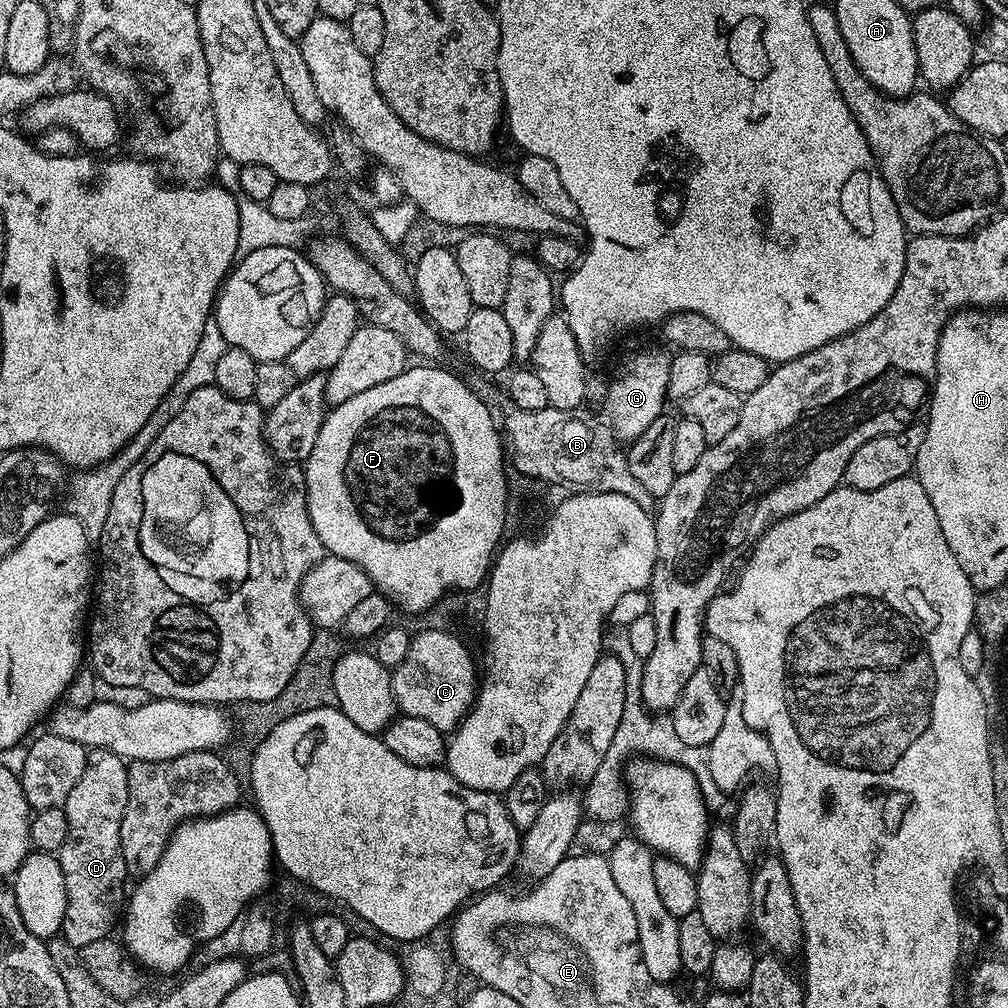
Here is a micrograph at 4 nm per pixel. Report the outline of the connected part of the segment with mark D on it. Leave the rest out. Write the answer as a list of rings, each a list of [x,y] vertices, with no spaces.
[[[105,748],[89,751],[88,761],[82,770],[82,778],[74,782],[74,790],[62,806],[66,814],[68,829],[66,842],[60,847],[58,859],[62,866],[62,878],[66,882],[66,918],[62,929],[62,938],[80,949],[99,939],[113,935],[112,927],[117,927],[122,916],[122,905],[126,900],[124,880],[129,879],[128,867],[122,858],[122,814],[126,814],[128,805],[128,764],[118,754]]]

